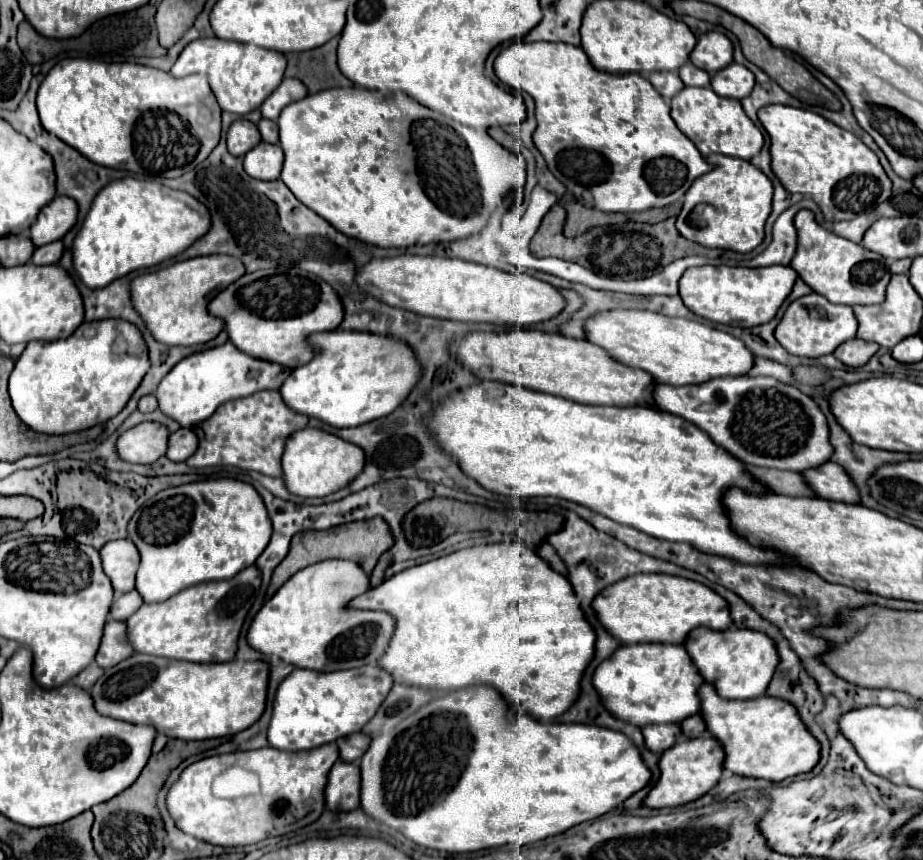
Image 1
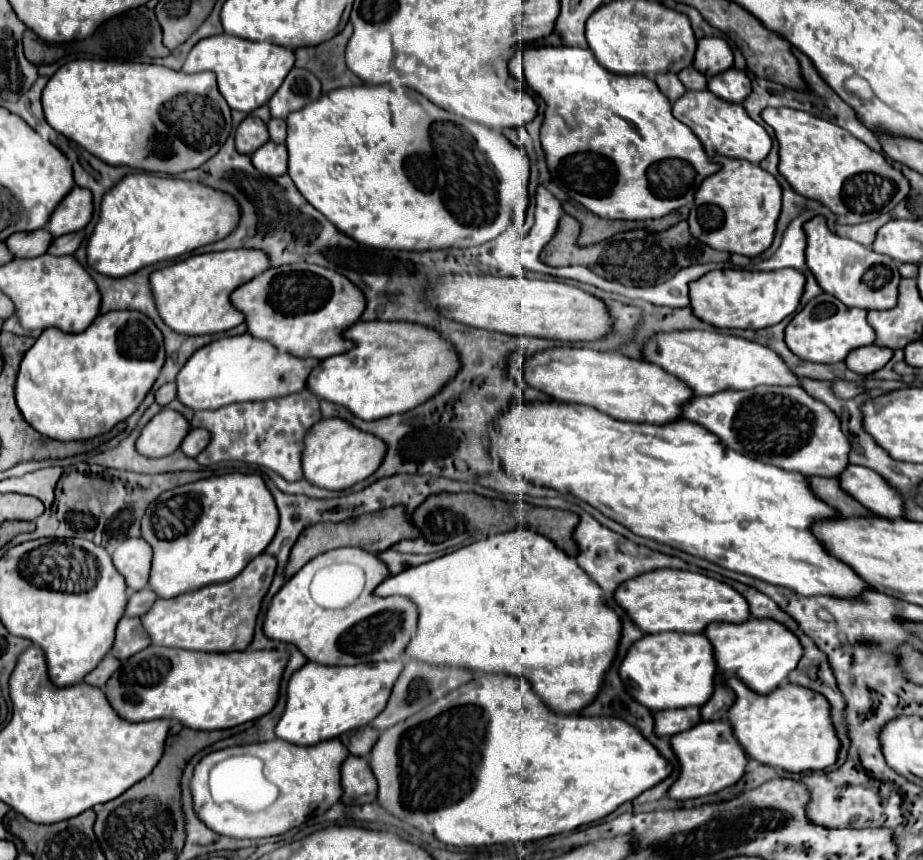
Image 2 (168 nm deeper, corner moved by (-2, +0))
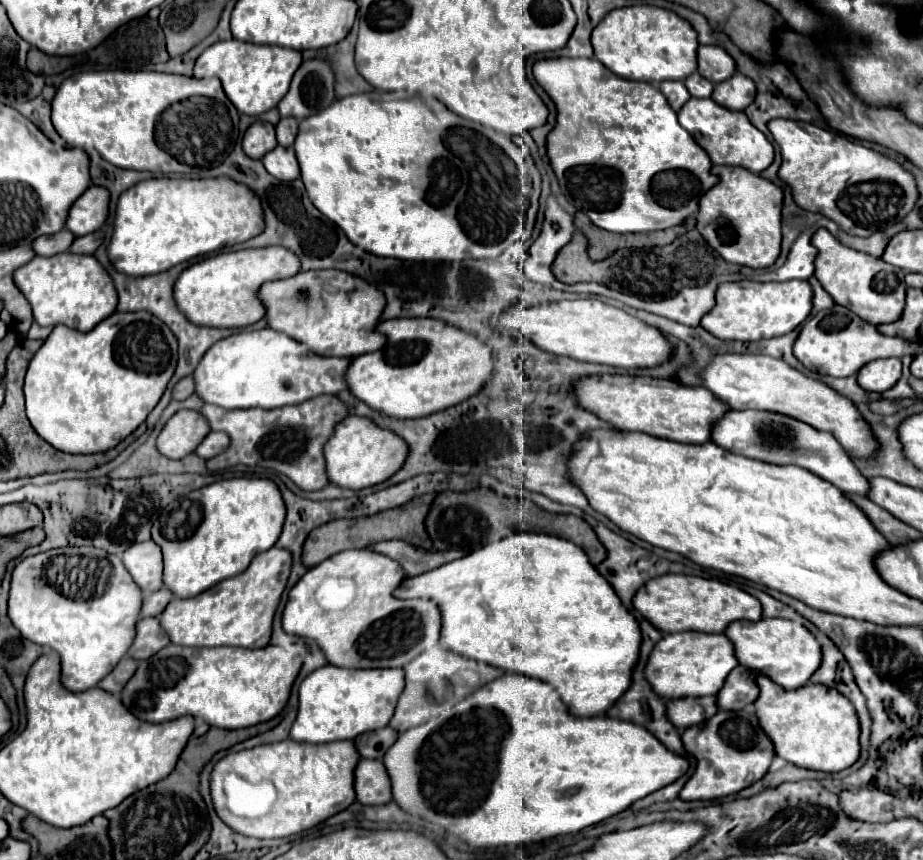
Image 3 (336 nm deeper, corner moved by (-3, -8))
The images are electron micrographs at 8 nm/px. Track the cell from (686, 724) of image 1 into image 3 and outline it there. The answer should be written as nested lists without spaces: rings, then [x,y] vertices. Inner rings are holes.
[[[744,666],[730,672],[722,690],[718,692],[718,706],[722,710],[742,710],[750,706],[754,698],[758,698],[756,676],[756,670],[746,670]]]

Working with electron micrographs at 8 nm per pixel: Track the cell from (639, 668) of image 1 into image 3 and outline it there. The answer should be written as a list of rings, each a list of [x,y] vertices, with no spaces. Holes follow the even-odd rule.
[[[664,634],[648,658],[646,680],[652,684],[654,692],[666,700],[710,696],[720,692],[726,676],[736,666],[736,650],[726,634]]]

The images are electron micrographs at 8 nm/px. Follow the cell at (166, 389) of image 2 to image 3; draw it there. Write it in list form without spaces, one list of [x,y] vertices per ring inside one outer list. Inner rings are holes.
[[[194,376],[182,378],[182,380],[174,386],[174,392],[172,392],[174,400],[186,400],[186,398],[192,396],[192,394],[194,394]]]

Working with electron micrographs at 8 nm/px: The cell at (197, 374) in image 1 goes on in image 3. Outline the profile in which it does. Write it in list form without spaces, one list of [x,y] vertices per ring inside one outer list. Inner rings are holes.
[[[262,328],[252,332],[240,332],[216,342],[198,364],[194,378],[196,378],[196,394],[210,404],[218,404],[222,408],[280,408],[286,404],[300,404],[320,394],[336,394],[346,390],[346,366],[350,364],[348,358],[322,358],[314,352],[306,350],[296,340],[290,340],[286,334]]]

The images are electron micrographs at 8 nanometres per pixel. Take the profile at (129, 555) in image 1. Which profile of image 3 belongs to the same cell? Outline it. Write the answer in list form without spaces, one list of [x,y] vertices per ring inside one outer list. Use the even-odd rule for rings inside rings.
[[[154,540],[130,546],[122,560],[144,594],[152,594],[162,588],[162,552]]]

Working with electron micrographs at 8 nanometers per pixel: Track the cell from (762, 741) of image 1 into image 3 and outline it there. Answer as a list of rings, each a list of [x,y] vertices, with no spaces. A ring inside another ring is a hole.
[[[758,676],[760,696],[754,702],[760,726],[774,742],[776,756],[802,768],[840,772],[860,758],[860,726],[850,700],[838,690],[808,682],[798,690],[782,690],[770,678]]]

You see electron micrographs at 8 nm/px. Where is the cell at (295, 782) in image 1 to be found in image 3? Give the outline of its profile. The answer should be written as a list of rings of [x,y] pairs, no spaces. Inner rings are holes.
[[[280,740],[272,744],[254,746],[250,750],[242,750],[236,754],[224,756],[212,770],[210,776],[210,790],[212,800],[218,816],[236,832],[252,836],[252,838],[284,838],[290,834],[298,834],[302,830],[308,830],[326,818],[346,810],[354,800],[354,768],[360,760],[360,754],[352,740],[338,740],[328,744],[306,744],[306,742],[294,742],[294,740]],[[226,774],[238,774],[238,776],[252,776],[252,778],[268,778],[276,790],[278,798],[272,806],[272,810],[262,818],[240,818],[234,816],[226,808],[226,794],[224,794],[224,776]]]

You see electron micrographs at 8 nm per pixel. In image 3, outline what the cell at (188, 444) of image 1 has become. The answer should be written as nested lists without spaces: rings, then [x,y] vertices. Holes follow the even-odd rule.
[[[210,432],[204,442],[196,448],[196,454],[204,460],[210,460],[214,456],[218,456],[222,450],[226,450],[226,446],[230,444],[230,436],[222,434],[222,432]]]

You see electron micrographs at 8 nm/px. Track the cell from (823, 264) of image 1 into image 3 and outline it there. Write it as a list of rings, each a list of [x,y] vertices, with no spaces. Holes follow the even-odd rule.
[[[818,228],[812,236],[812,242],[818,248],[814,276],[820,280],[822,288],[834,298],[836,304],[846,306],[874,326],[896,322],[900,318],[906,298],[906,282],[900,268],[882,262],[882,258],[874,258],[840,244],[826,228]]]

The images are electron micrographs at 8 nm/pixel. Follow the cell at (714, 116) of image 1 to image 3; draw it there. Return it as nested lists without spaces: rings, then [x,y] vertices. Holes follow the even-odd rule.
[[[690,98],[690,102],[686,102],[686,106],[682,106],[682,110],[678,112],[678,122],[682,128],[688,130],[688,134],[696,140],[696,144],[700,144],[708,152],[712,164],[742,166],[742,168],[758,174],[758,172],[766,170],[774,160],[772,144],[746,118],[746,114],[722,108],[712,98],[704,98],[704,100]]]

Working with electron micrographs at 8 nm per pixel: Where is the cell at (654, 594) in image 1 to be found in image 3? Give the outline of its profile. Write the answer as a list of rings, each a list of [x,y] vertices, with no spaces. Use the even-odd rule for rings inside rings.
[[[664,574],[646,582],[634,596],[634,608],[662,632],[724,632],[734,620],[762,618],[762,604],[748,592],[732,584],[688,574]]]

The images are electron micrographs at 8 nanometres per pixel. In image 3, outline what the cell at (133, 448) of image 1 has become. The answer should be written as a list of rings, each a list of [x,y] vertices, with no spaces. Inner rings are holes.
[[[180,410],[166,422],[164,430],[160,432],[158,450],[172,460],[184,458],[198,448],[208,432],[210,424],[206,422],[206,418],[202,418],[200,412]]]

